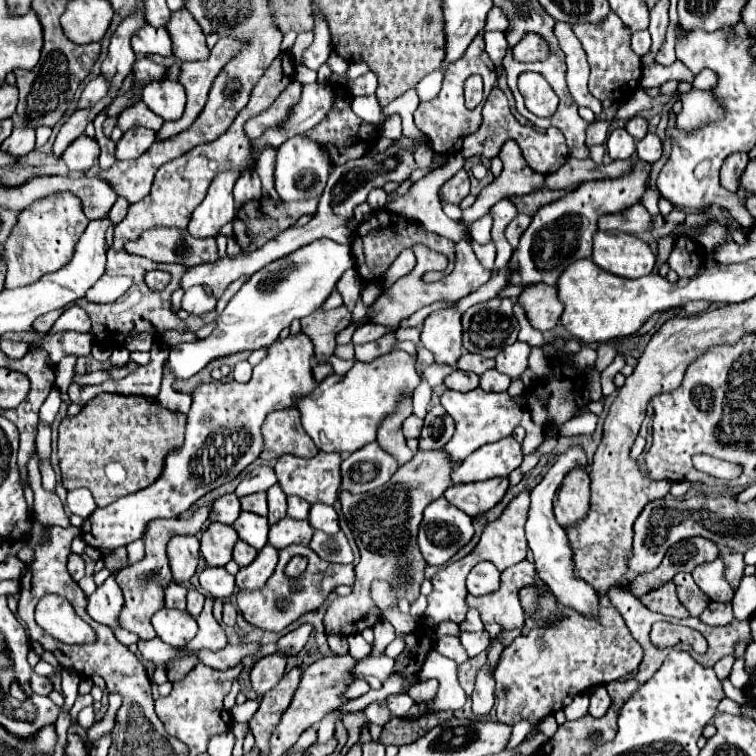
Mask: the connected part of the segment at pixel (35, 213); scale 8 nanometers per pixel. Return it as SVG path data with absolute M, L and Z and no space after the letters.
M71 192L51 194L25 208L3 248L3 256L7 260L5 288L27 286L43 274L63 268L73 258L73 248L87 224L89 220L85 220L85 212L81 212L81 200L77 200Z

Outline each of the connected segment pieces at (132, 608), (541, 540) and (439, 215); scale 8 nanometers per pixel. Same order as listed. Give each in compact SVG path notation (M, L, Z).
M207 504L205 508L199 508L191 518L175 518L175 520L151 520L147 524L143 542L145 542L145 556L143 560L123 568L117 574L117 584L123 590L125 596L125 604L123 610L119 614L119 624L121 628L137 634L141 640L153 640L157 634L151 626L151 616L163 608L163 592L169 586L171 578L171 568L169 568L169 558L167 558L167 542L175 536L175 534L197 534L203 528L203 522L209 516L209 508L211 504Z
M573 446L573 448L565 450L563 454L559 454L557 462L549 468L549 472L543 476L543 480L531 490L531 508L529 508L529 520L527 520L525 530L527 530L529 548L535 556L539 578L545 584L549 584L557 602L565 604L567 608L573 608L575 612L581 612L581 616L585 616L589 620L599 620L599 594L595 592L595 588L591 588L591 584L585 584L585 580L581 580L575 574L573 550L571 550L569 538L565 536L565 530L557 524L557 520L553 516L553 498L557 494L557 488L561 486L565 474L573 468L587 468L585 452L579 446Z
M453 154L453 156L449 156L449 158L447 158L447 164L445 164L441 170L433 170L431 174L428 174L415 182L406 194L401 196L391 196L391 194L388 194L386 202L387 209L391 212L395 212L397 216L405 216L405 218L419 220L419 222L425 224L427 230L437 232L437 234L441 234L441 236L453 240L453 242L461 240L461 238L463 238L463 228L461 228L455 220L447 218L447 216L443 214L443 210L441 210L439 188L441 188L441 184L443 184L445 180L449 180L449 178L453 176L453 172L461 170L463 166L465 166L465 158L463 158L461 154Z

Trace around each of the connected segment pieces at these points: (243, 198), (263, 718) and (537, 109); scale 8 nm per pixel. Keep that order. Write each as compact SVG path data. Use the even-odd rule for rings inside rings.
M253 168L239 176L239 180L235 182L235 188L233 188L233 196L235 196L237 204L245 204L245 202L261 198L261 180Z
M293 666L291 670L287 670L285 676L279 680L277 688L269 690L263 696L259 710L251 718L249 726L255 736L255 744L261 752L269 748L269 736L273 734L273 728L277 728L281 716L285 714L285 708L289 708L289 700L293 700L293 692L297 690L297 684L301 680L301 672L301 666Z
M535 72L522 73L518 78L518 88L525 98L529 112L537 116L551 116L557 108L557 94L549 88L547 80Z

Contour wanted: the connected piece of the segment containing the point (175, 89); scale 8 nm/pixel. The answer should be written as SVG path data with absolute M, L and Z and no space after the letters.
M159 80L143 88L141 100L163 120L177 120L185 110L185 88L179 82Z

